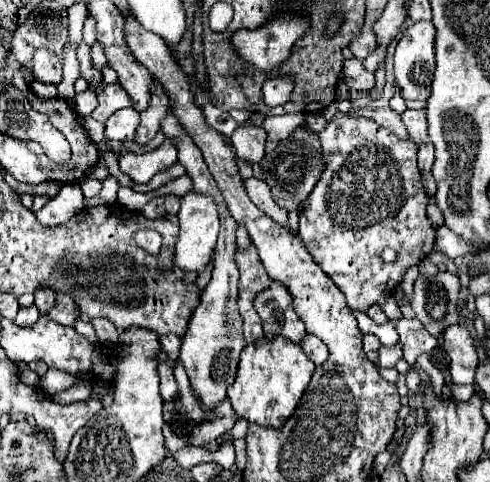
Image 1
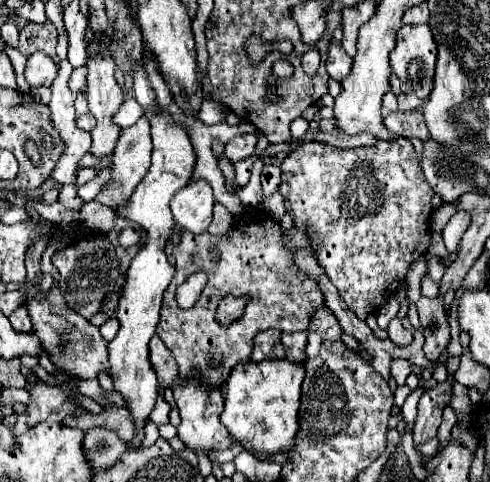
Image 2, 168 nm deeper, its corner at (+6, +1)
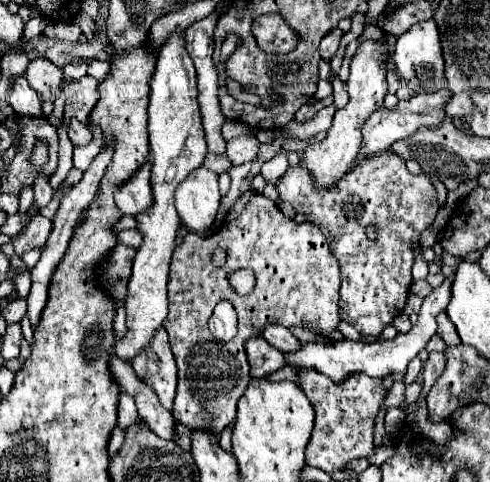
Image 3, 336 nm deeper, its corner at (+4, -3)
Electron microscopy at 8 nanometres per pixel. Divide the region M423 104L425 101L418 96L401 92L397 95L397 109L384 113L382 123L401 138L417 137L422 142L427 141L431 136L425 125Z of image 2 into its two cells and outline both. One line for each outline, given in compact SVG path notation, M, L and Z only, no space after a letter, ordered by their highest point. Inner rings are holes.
M401 92L397 95L397 108L401 111L411 112L411 110L423 106L423 104L425 104L425 101L412 93Z
M423 106L411 110L411 112L395 111L384 113L382 123L389 131L399 135L401 138L420 139L422 142L431 138L429 129L425 125Z

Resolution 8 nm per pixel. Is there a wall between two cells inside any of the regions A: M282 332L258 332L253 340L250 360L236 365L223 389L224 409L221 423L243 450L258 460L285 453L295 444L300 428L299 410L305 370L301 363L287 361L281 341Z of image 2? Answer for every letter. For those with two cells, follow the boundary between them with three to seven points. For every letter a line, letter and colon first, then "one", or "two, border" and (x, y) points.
A: two, border (284, 358), (264, 358), (259, 362), (249, 360)

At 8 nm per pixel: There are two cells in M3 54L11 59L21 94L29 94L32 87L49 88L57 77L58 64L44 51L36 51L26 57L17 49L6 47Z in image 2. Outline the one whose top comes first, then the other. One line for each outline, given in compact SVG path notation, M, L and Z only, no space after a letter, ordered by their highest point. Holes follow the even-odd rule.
M6 47L3 54L8 55L11 59L12 66L14 67L14 72L17 77L17 84L19 85L19 91L21 94L29 94L31 91L30 85L26 83L26 78L24 77L24 70L26 67L27 57L21 54L17 49L11 47Z
M36 51L27 57L24 77L31 88L51 87L57 73L58 64L56 60L46 55L44 51Z

